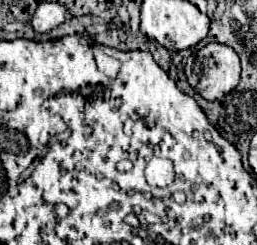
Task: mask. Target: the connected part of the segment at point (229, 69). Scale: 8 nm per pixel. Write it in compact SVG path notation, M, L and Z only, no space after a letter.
M208 43L186 59L184 73L196 93L208 101L220 101L240 81L240 59L232 47Z

